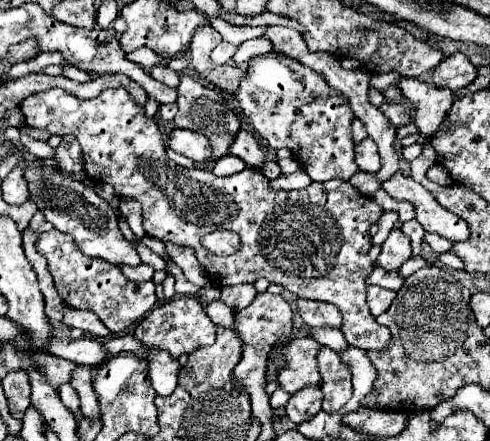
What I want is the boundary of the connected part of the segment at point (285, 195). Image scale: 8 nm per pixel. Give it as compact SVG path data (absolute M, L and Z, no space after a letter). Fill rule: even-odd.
M51 88L25 98L19 108L23 110L27 126L35 126L37 130L49 130L51 136L75 136L83 150L83 168L87 176L95 182L111 184L117 196L139 200L143 206L143 228L149 236L155 236L163 242L193 246L201 266L215 286L223 288L245 282L253 284L259 278L267 278L271 284L279 284L299 298L335 304L343 314L341 332L351 346L363 350L385 350L389 346L389 328L381 326L365 304L365 276L373 270L373 264L367 258L367 252L371 248L369 228L381 218L383 210L371 198L357 192L349 182L311 182L303 190L285 192L269 188L267 178L255 168L247 168L225 178L215 176L207 168L181 168L167 158L157 122L145 118L143 106L135 104L129 92L123 88L105 90L93 100L81 100L61 88ZM213 230L231 230L239 234L241 248L231 256L217 256L209 252L201 246L201 238Z

